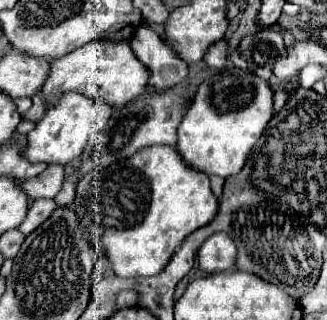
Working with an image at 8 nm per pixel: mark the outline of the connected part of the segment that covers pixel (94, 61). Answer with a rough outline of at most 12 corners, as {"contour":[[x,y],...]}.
{"contour":[[91,41],[53,59],[41,93],[77,91],[119,107],[151,71],[127,41]]}

